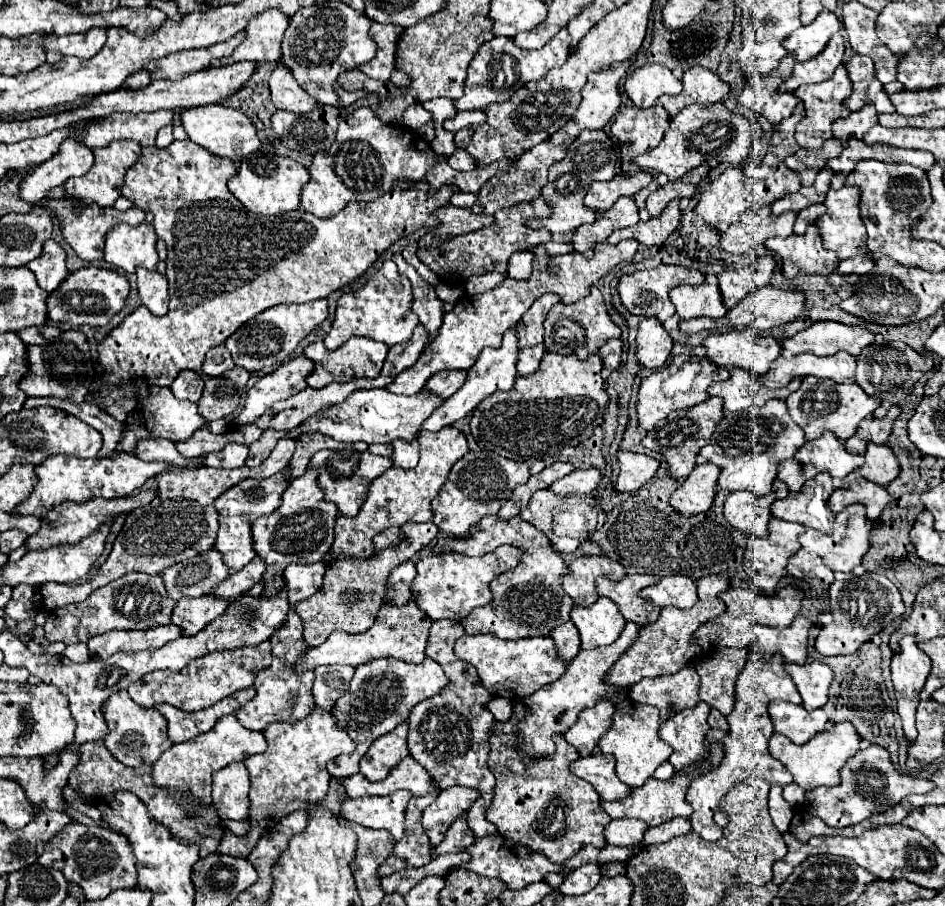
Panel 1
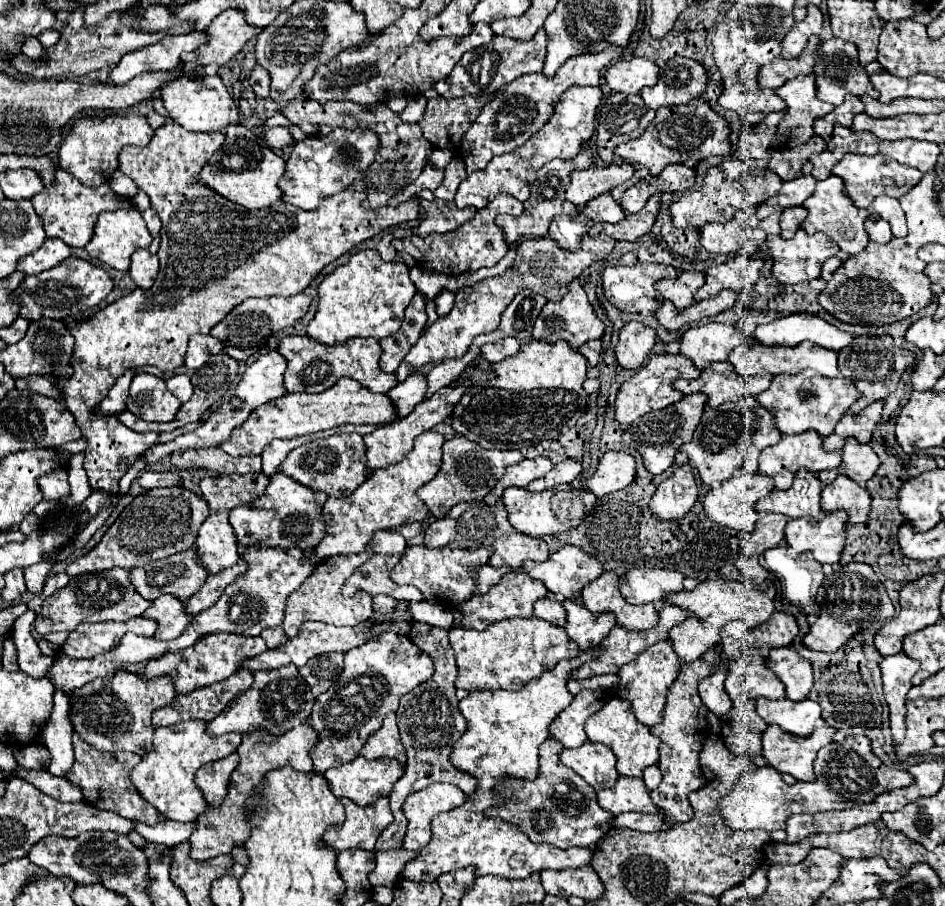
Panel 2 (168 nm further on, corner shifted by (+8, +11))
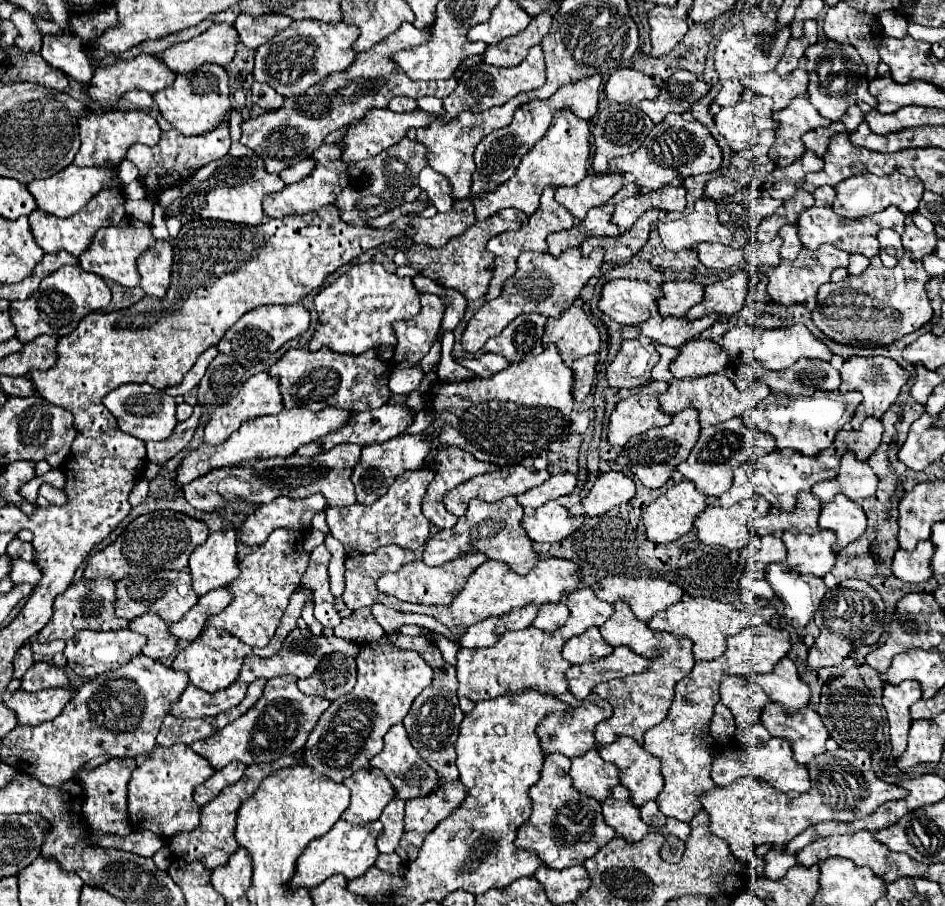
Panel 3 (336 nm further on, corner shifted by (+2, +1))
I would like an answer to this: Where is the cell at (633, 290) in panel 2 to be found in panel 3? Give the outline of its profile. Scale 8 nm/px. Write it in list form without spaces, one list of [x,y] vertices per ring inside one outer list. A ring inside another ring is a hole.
[[[610,280],[602,288],[598,308],[622,326],[626,326],[626,324],[636,326],[640,322],[646,322],[650,316],[658,314],[658,304],[656,304],[658,298],[660,298],[660,286],[652,286],[652,284],[640,282],[640,280]]]

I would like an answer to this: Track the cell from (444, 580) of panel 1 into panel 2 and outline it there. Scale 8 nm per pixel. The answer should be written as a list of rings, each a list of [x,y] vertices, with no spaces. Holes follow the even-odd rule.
[[[406,546],[400,562],[390,572],[390,578],[396,584],[412,584],[416,586],[426,602],[440,604],[440,606],[456,606],[476,594],[476,580],[478,570],[486,566],[488,558],[492,556],[490,548],[476,548],[476,550],[452,550],[452,548],[428,548],[428,546]]]

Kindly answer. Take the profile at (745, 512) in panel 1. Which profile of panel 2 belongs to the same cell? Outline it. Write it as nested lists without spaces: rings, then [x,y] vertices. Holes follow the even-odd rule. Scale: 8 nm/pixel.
[[[742,474],[742,476],[734,476],[730,480],[722,482],[718,488],[710,490],[704,496],[704,510],[706,510],[706,514],[714,522],[718,522],[722,526],[728,526],[728,528],[734,528],[734,530],[752,532],[754,524],[758,520],[758,512],[756,512],[754,504],[760,498],[766,498],[772,490],[774,490],[774,478],[770,478],[766,474]]]

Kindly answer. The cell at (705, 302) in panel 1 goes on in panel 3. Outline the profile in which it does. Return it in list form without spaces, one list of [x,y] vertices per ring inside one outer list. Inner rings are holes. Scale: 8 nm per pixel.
[[[664,282],[662,284],[662,298],[658,300],[660,316],[686,316],[686,312],[702,300],[702,286],[696,282]]]

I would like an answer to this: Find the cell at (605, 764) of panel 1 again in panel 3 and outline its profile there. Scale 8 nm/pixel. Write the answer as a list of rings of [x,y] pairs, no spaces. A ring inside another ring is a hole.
[[[596,748],[588,750],[584,756],[572,758],[570,778],[576,792],[592,796],[594,800],[606,800],[612,786],[618,784],[620,772],[614,764],[602,760]]]

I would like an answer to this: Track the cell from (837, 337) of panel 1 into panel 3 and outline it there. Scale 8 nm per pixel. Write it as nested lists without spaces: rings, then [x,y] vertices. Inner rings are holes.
[[[794,324],[790,328],[778,328],[778,330],[736,326],[736,328],[728,330],[718,344],[730,356],[730,362],[738,360],[740,364],[750,364],[750,362],[758,360],[762,364],[762,368],[768,368],[768,370],[784,370],[800,358],[816,358],[816,360],[830,360],[832,358],[832,352],[828,350],[828,346],[822,344],[820,340],[816,340],[804,324]]]

